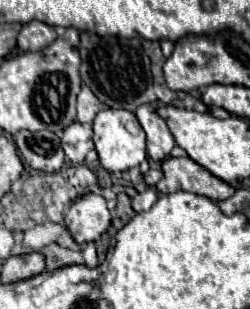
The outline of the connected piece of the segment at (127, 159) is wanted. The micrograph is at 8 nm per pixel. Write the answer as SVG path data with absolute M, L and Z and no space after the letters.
M105 108L101 110L93 120L93 132L95 132L95 148L99 154L99 160L105 170L109 172L125 172L133 166L139 166L143 160L147 160L145 150L145 132L137 120L137 116L129 110L117 110L117 108Z

